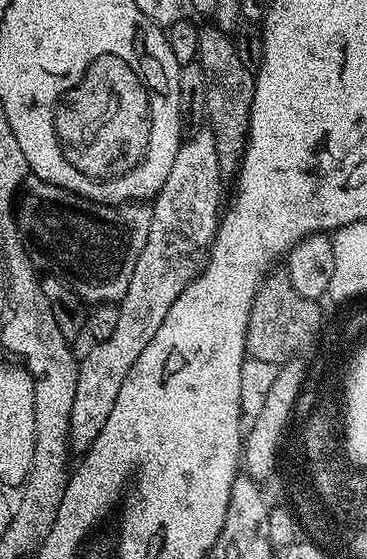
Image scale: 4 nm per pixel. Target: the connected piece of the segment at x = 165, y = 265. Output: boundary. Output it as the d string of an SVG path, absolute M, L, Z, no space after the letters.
M203 127L192 133L195 134L188 141L186 138L180 144L177 151L177 159L173 159L173 168L169 170L169 179L165 179L165 187L161 187L161 191L153 199L151 222L149 223L149 239L145 239L145 251L141 251L141 259L137 259L137 267L133 267L133 280L129 283L129 291L125 291L122 301L118 302L119 318L117 319L117 327L113 327L113 335L108 341L94 342L90 346L92 349L84 357L82 354L79 361L77 392L73 395L73 411L69 414L69 439L71 440L69 449L72 454L82 455L87 452L89 447L93 447L93 439L97 439L97 435L101 435L101 427L105 427L105 419L109 419L109 411L113 411L113 403L117 400L117 395L121 391L121 383L125 383L125 375L129 375L129 367L133 367L133 363L137 363L137 355L141 355L141 351L145 351L145 347L149 347L149 339L153 339L153 335L157 335L157 327L161 327L161 322L165 319L165 315L169 315L169 307L173 307L173 303L177 303L177 295L181 295L181 291L185 291L185 287L189 287L189 283L202 273L203 266L207 264L211 251L211 242L215 240L215 233L219 230L219 219L221 216L221 204L219 205L219 200L223 197L225 178L219 172L217 143L213 139L210 128Z

